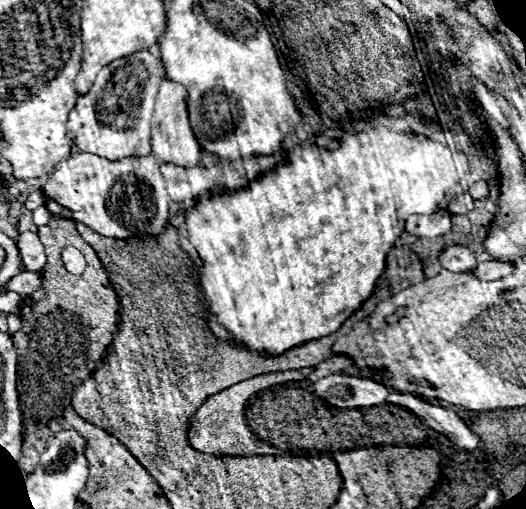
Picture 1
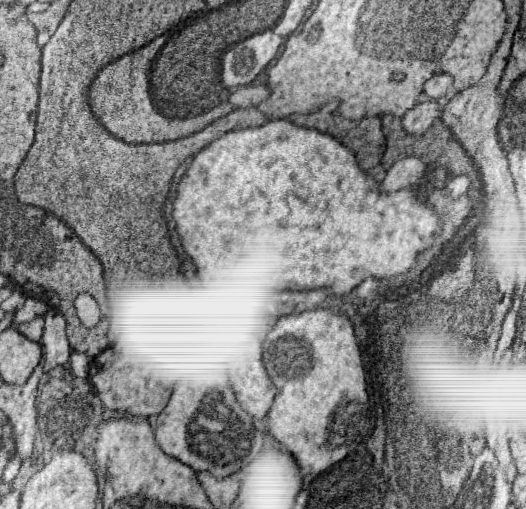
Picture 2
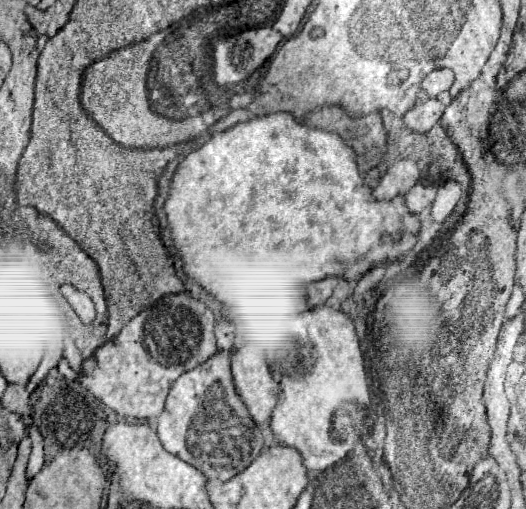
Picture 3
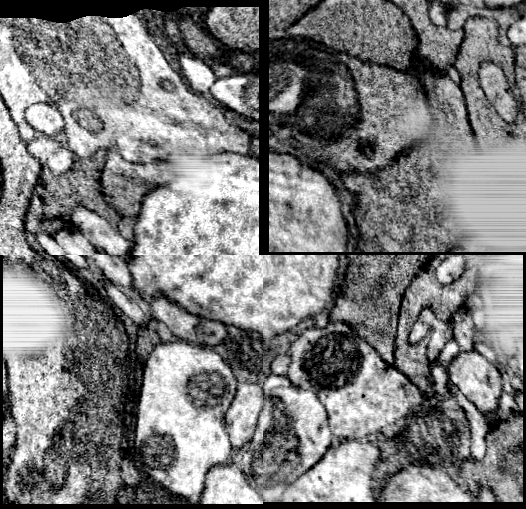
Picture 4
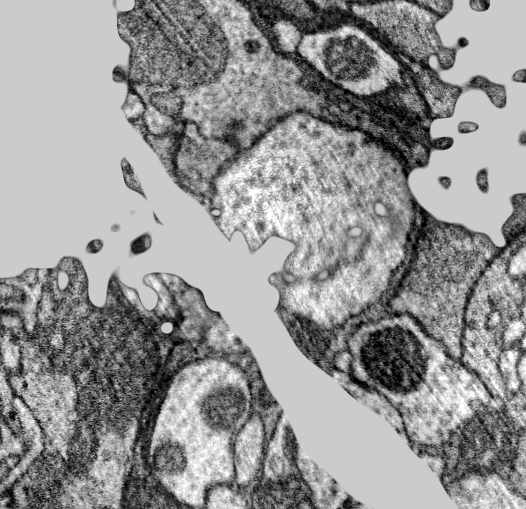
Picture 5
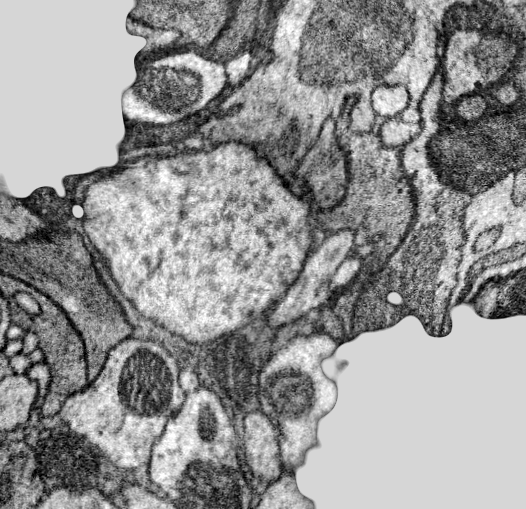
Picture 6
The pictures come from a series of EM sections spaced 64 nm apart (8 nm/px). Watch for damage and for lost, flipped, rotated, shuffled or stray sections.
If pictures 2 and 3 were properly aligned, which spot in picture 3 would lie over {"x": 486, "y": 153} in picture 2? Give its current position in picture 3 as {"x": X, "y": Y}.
{"x": 486, "y": 153}

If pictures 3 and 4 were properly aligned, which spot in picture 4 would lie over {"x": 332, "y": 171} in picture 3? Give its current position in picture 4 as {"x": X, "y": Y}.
{"x": 167, "y": 216}

